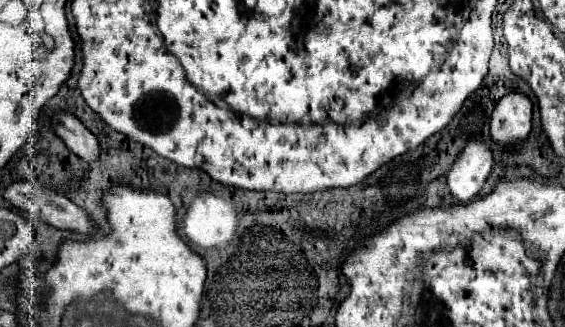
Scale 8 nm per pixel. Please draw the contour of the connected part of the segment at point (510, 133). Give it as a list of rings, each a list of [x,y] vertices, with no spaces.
[[[508,93],[498,101],[492,121],[490,139],[498,145],[520,145],[528,139],[532,121],[532,103],[520,93]]]

